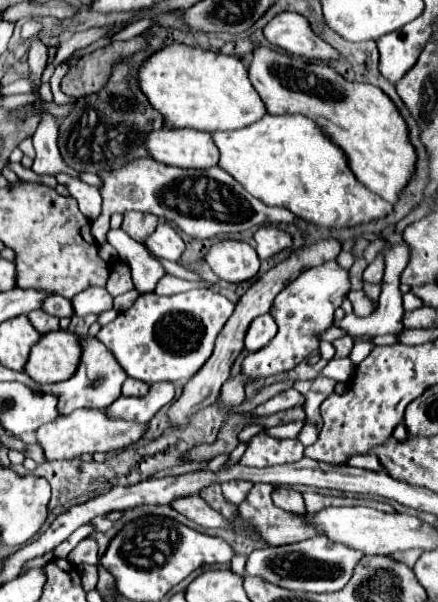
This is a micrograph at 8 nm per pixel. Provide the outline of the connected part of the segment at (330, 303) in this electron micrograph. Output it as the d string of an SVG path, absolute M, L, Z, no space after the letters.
M326 261L318 267L306 269L300 273L296 281L290 281L288 287L284 287L270 309L270 315L274 315L278 325L278 335L260 351L250 353L242 363L242 373L248 379L256 377L268 377L282 371L292 369L300 361L304 361L314 349L318 349L316 333L326 331L330 327L330 321L334 319L334 309L338 309L350 291L350 273L348 269L342 269L336 261Z

